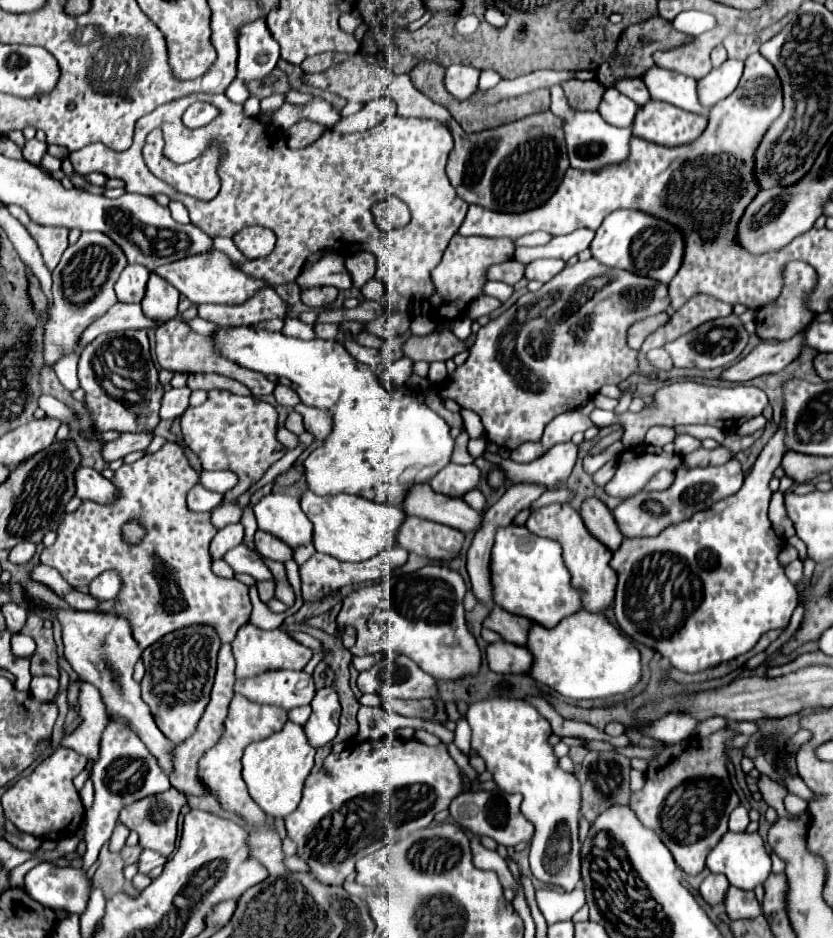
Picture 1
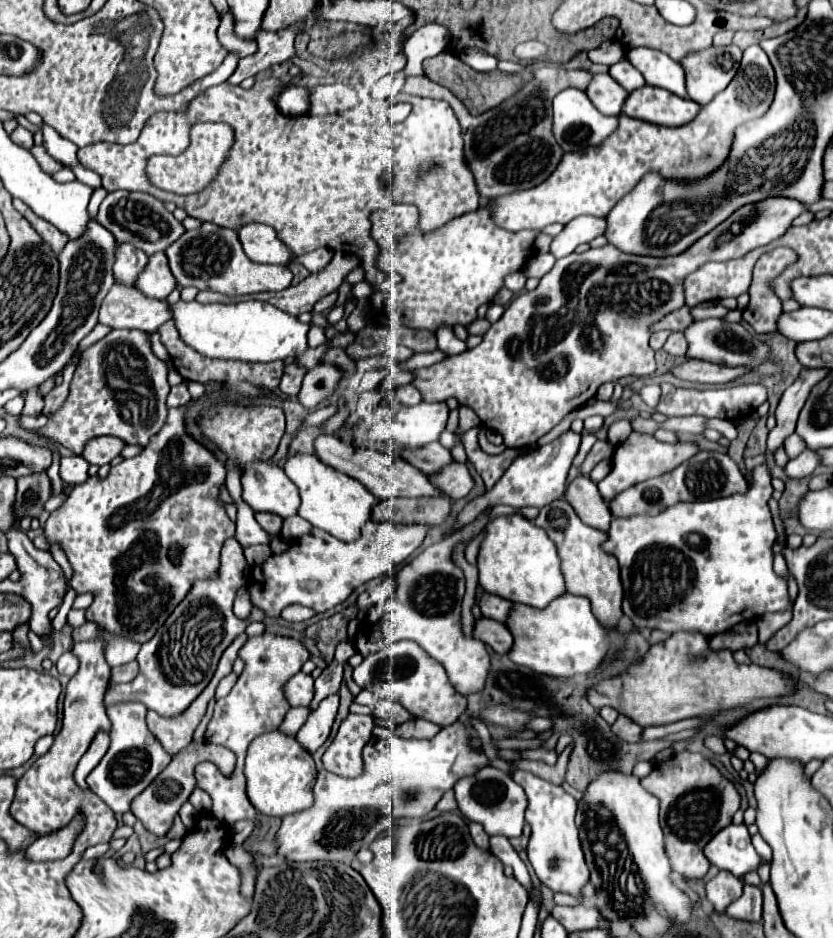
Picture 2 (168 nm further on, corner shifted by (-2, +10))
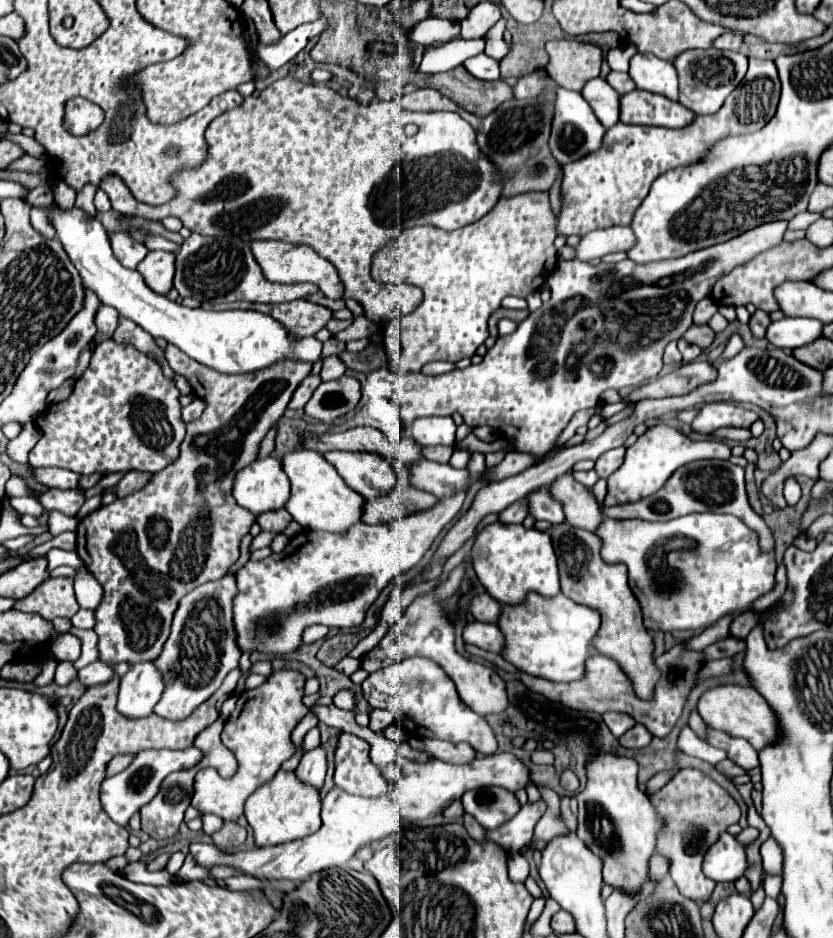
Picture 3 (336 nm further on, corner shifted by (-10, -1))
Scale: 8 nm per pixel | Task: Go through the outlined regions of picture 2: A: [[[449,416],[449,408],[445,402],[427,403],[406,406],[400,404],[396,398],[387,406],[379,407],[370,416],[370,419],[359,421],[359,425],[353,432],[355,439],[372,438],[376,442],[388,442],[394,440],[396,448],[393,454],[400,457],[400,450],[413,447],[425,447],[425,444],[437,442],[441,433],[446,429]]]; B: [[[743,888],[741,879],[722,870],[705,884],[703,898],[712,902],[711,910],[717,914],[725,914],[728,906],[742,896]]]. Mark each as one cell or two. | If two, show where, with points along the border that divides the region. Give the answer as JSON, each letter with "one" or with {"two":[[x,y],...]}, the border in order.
{"A":"one","B":"one"}

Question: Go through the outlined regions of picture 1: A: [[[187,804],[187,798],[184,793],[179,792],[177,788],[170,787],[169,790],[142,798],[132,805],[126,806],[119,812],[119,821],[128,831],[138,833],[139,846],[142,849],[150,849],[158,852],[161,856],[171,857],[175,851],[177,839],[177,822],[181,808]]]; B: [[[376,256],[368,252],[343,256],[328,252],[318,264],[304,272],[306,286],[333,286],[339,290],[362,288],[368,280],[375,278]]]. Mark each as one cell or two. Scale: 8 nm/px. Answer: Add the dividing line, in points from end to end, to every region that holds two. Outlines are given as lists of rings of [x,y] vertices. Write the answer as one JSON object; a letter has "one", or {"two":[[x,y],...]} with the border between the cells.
{"A":"one","B":{"two":[[344,256],[344,265],[351,276],[353,286]]}}

